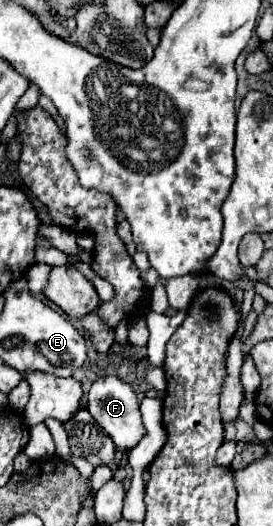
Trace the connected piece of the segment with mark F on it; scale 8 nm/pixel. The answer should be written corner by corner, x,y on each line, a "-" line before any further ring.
98,377
90,385
88,407
86,409
104,427
104,431
112,437
116,449
120,449
124,453
130,451
140,441
140,437
144,435
144,425
142,425
142,419
140,419
138,397
136,397
134,389
128,383
120,381
118,377

